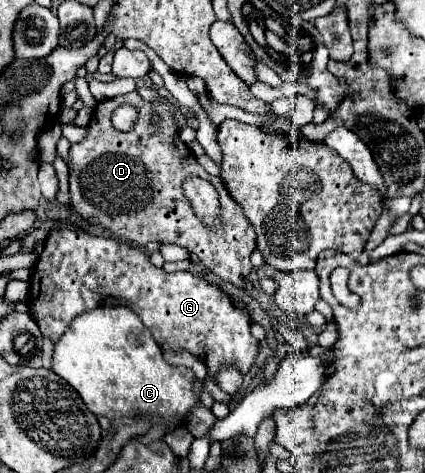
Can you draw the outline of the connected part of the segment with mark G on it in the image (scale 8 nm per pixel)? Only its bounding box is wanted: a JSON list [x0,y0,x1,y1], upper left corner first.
[29,229,259,377]

